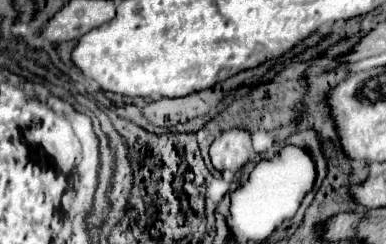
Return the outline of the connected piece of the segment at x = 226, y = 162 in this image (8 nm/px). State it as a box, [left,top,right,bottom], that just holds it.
[209,128,253,170]

